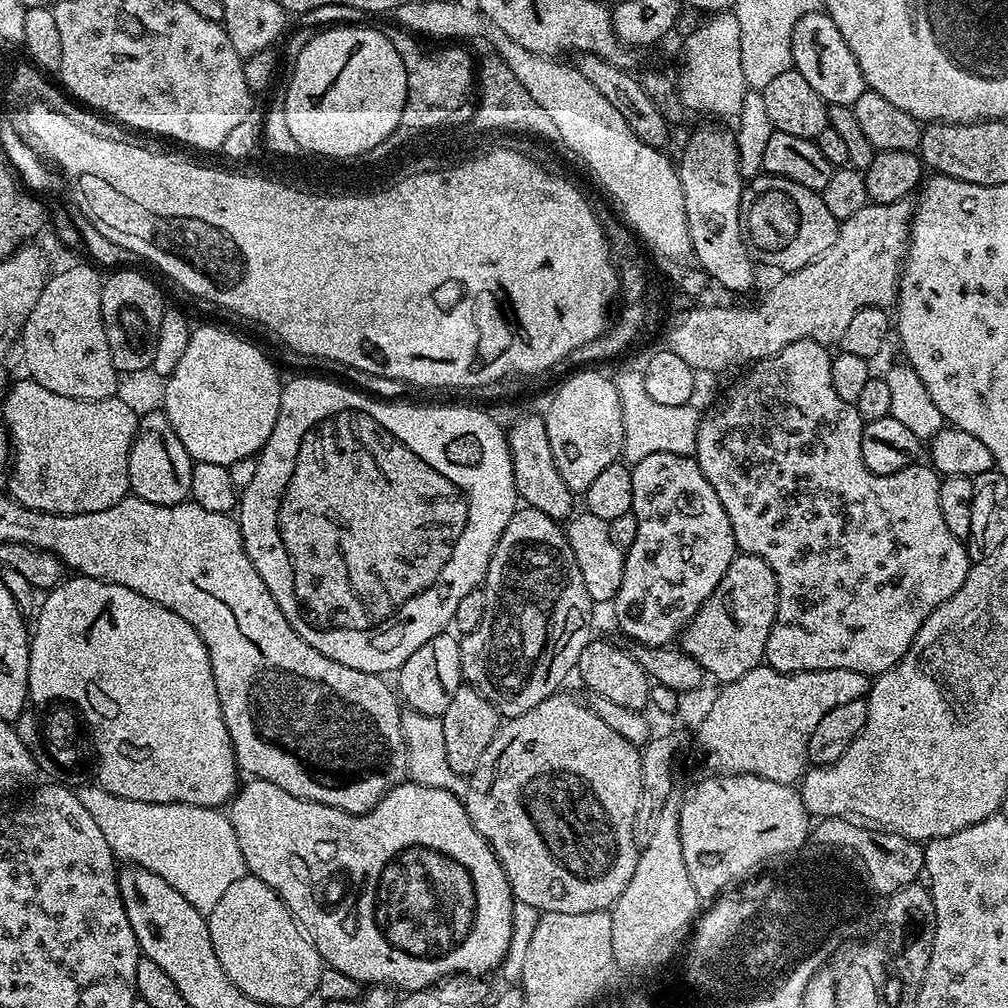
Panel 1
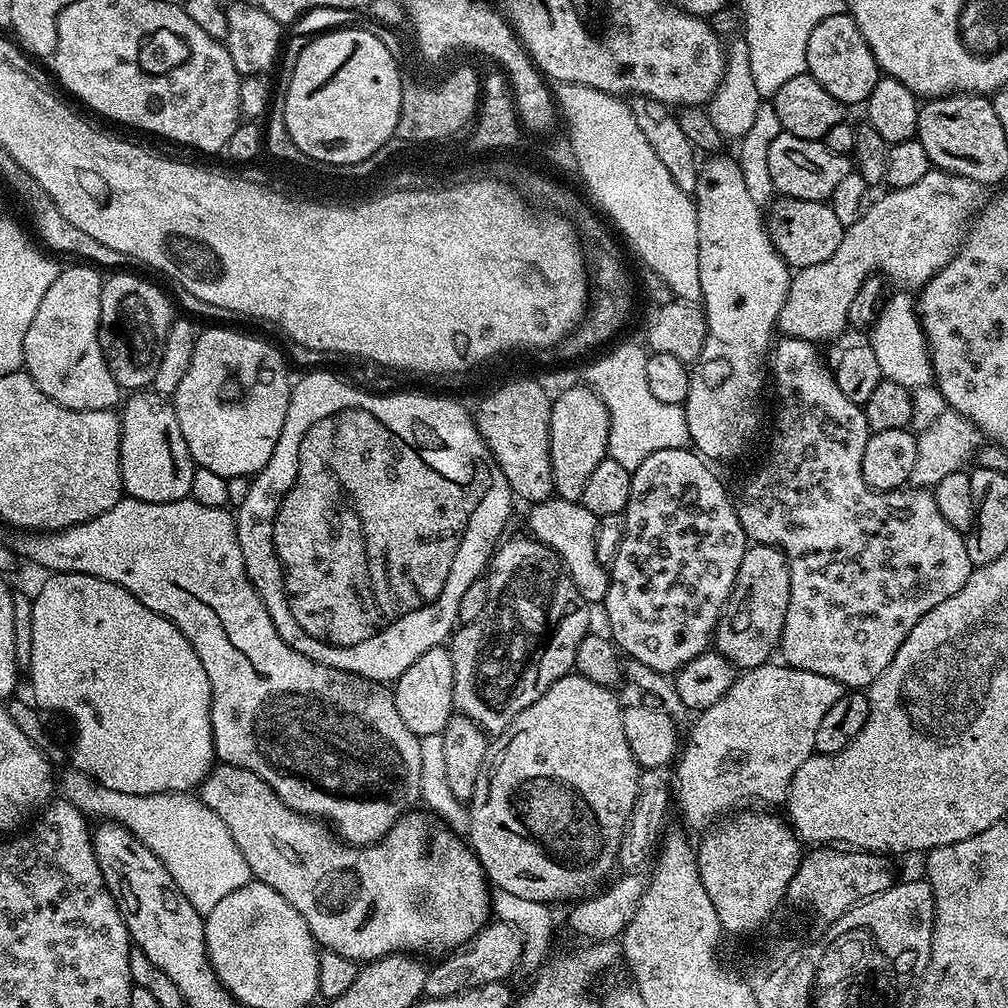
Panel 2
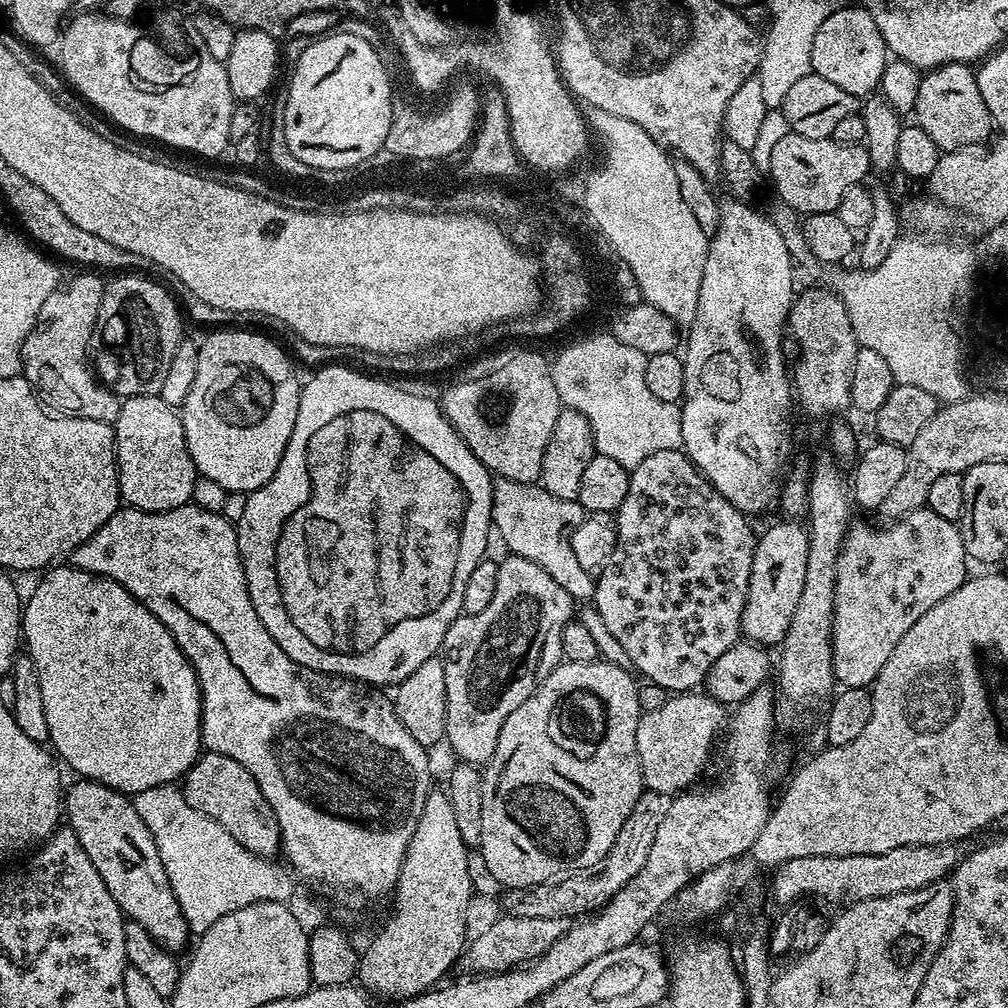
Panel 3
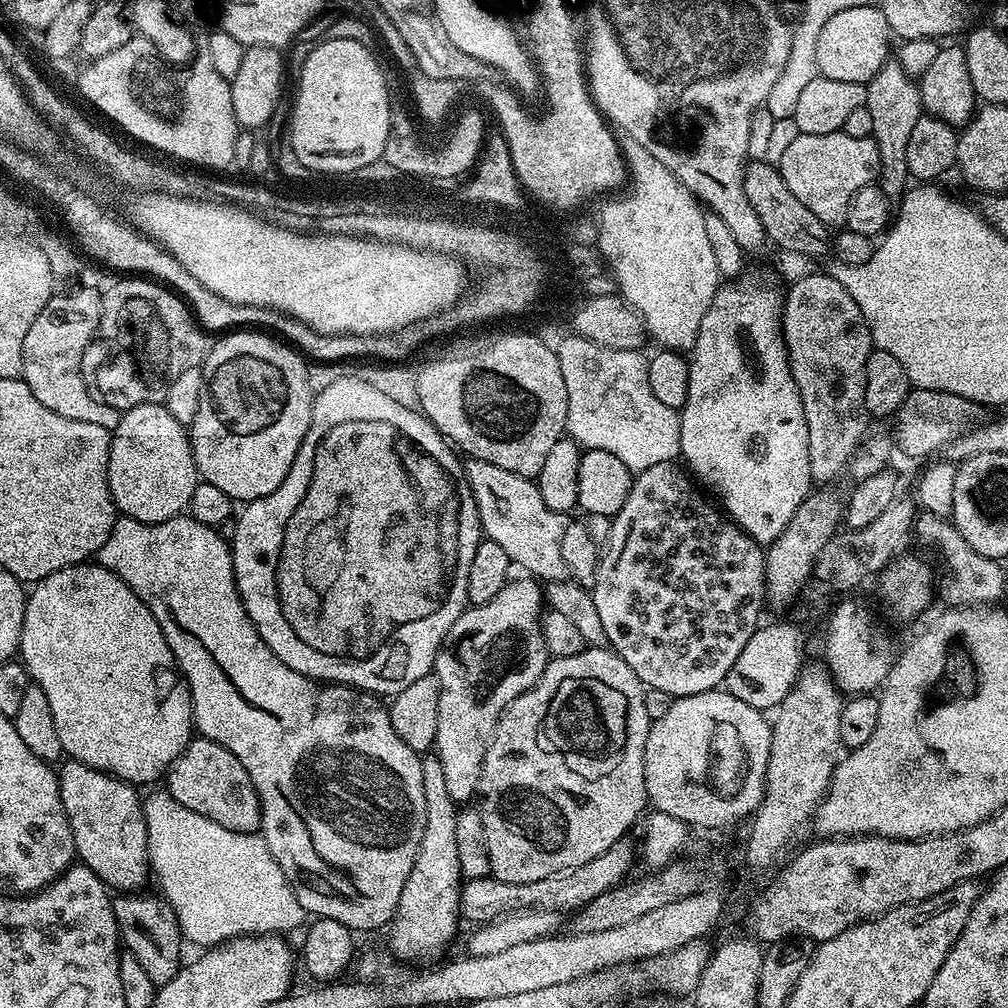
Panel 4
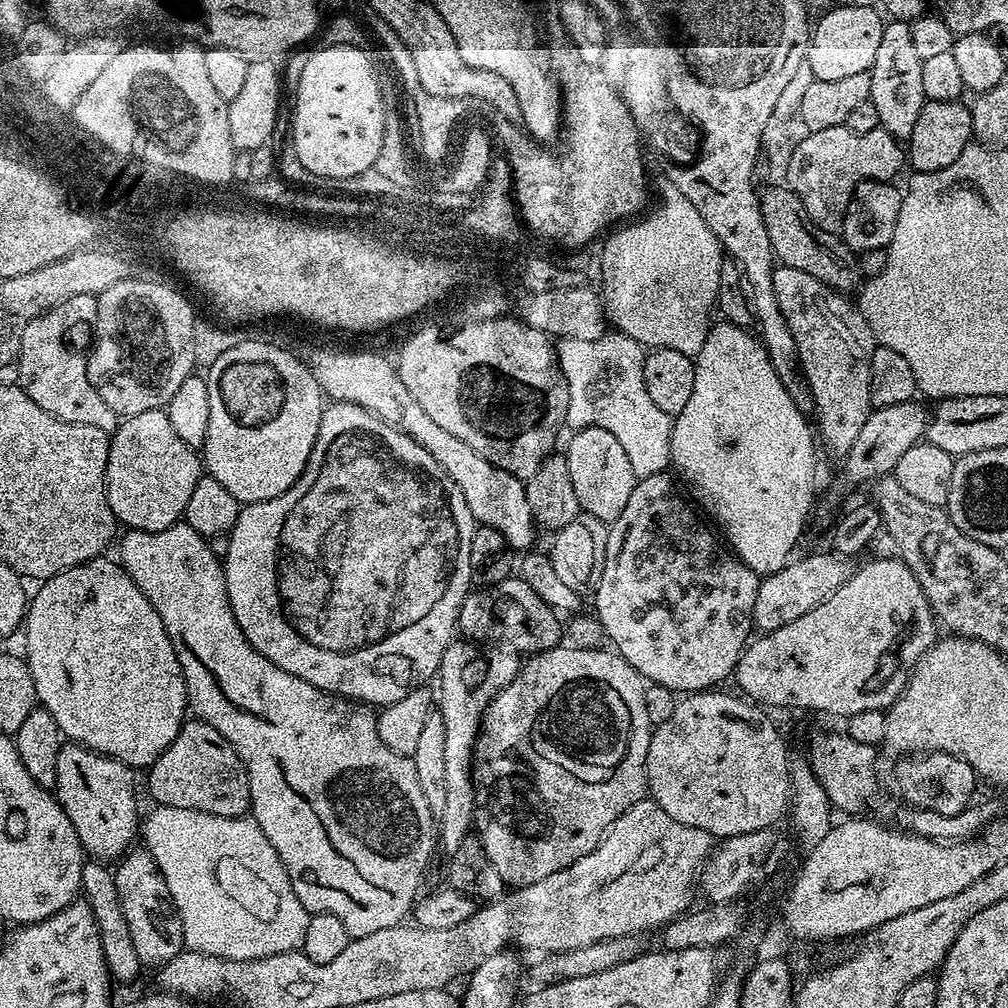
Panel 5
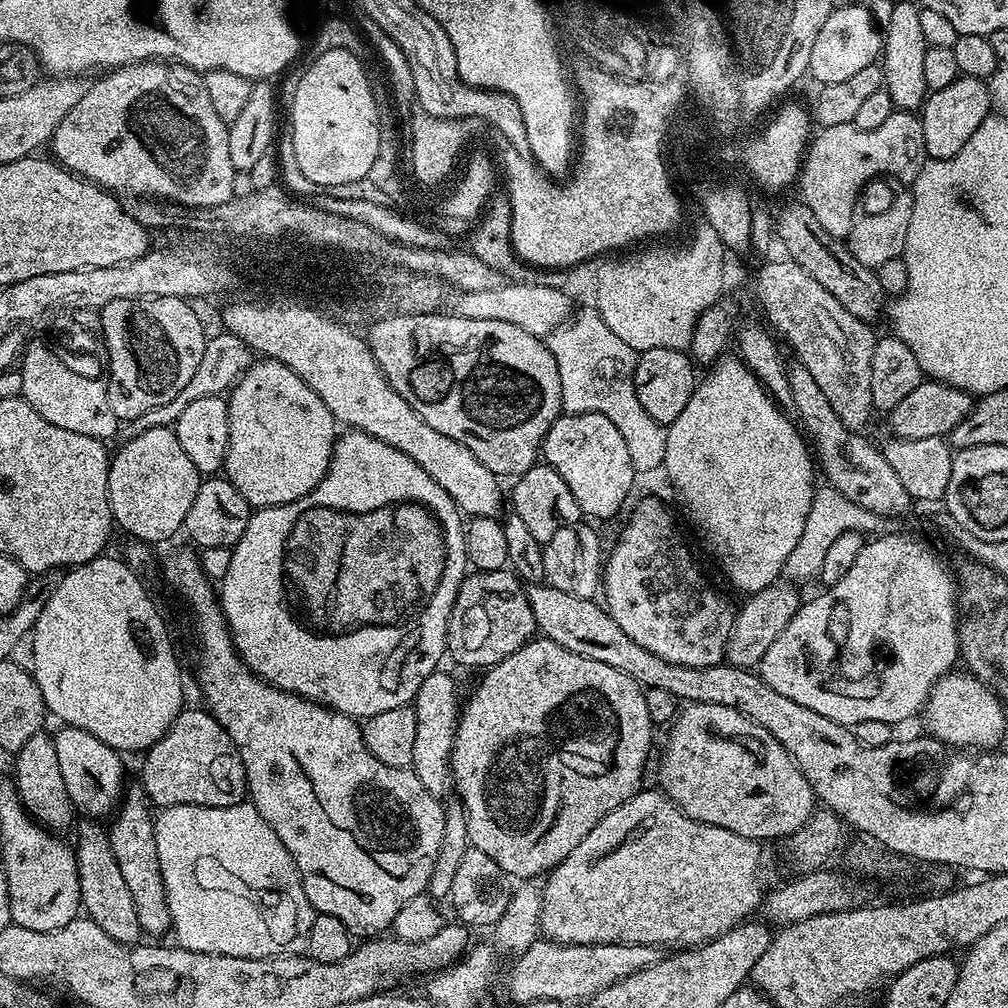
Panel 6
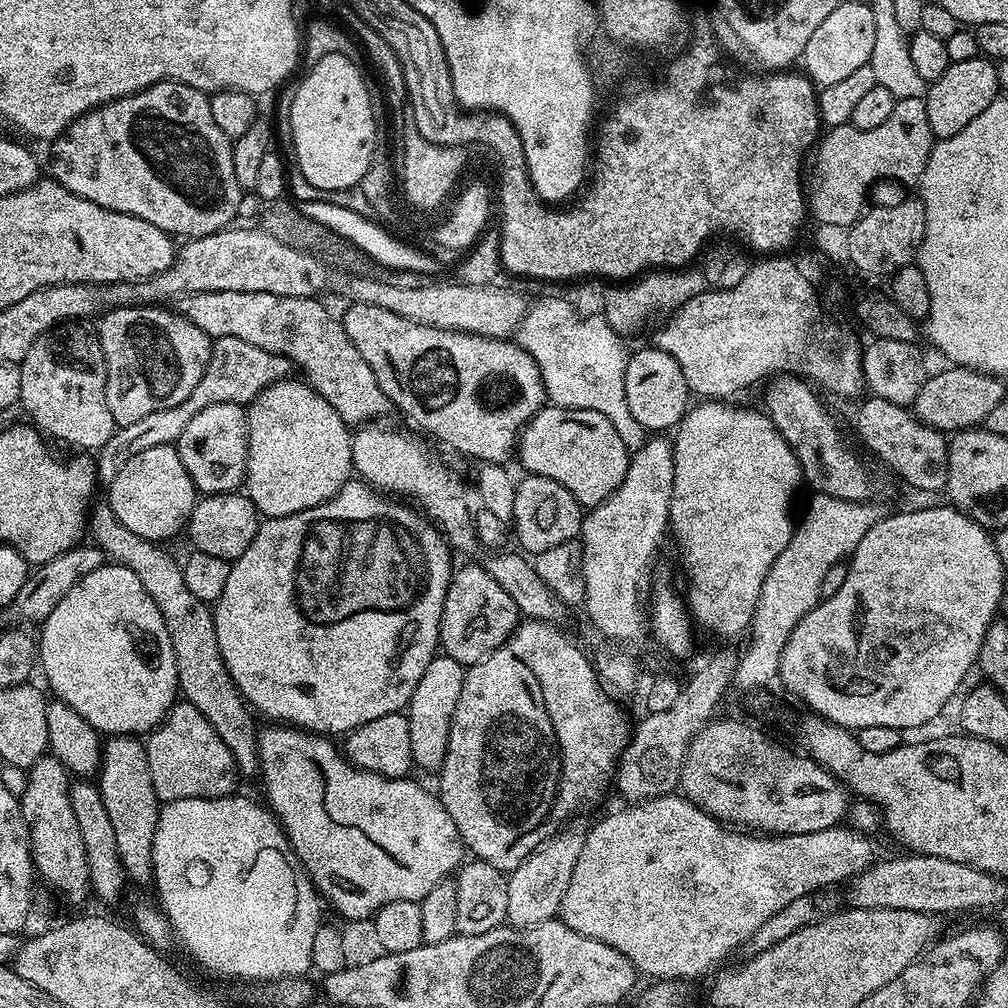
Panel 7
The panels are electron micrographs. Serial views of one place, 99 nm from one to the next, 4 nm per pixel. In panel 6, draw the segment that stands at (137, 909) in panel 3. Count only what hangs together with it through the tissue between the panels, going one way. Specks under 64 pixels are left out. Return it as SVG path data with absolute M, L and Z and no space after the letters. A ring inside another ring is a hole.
M67 726L52 736L54 750L58 750L58 766L62 766L62 782L66 784L66 794L73 809L84 818L104 818L117 807L124 784L124 764L121 753L114 751L106 742ZM109 811L109 812L108 812ZM81 812L81 813L80 813ZM108 812L108 813L107 813Z

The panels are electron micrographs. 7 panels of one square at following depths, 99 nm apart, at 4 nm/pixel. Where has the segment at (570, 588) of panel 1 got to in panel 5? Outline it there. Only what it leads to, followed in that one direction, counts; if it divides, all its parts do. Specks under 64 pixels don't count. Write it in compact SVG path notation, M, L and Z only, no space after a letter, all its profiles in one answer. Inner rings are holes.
M464 638L449 644L442 654L438 673L438 711L446 730L446 806L442 806L438 813L438 848L448 858L474 828L476 791L472 781L472 753L476 747L476 737L480 734L480 723L484 721L484 712L488 709L488 703L503 688L510 686L510 682L514 682L522 667L521 657L511 650L488 646L483 652L472 644L475 643Z

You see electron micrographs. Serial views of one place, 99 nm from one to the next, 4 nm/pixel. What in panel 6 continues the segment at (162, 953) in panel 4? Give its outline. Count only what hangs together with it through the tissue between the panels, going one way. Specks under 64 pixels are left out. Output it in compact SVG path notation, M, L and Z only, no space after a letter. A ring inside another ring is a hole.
M139 786L129 787L123 793L122 803L115 809L111 817L112 824L108 828L110 850L114 850L114 859L122 869L122 878L134 898L134 910L138 910L138 922L141 933L152 938L160 938L172 926L172 915L166 898L166 886L162 878L162 870L158 862L158 842L156 841L156 821L153 813L148 813L144 789Z

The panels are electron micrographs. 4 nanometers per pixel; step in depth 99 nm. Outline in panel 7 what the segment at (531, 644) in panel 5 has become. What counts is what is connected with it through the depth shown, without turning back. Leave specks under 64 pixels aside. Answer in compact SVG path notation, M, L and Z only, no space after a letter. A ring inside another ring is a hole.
M479 563L457 567L446 590L440 619L440 643L443 655L454 658L454 662L471 666L483 660L521 623L522 617L514 598L494 582L494 578Z

